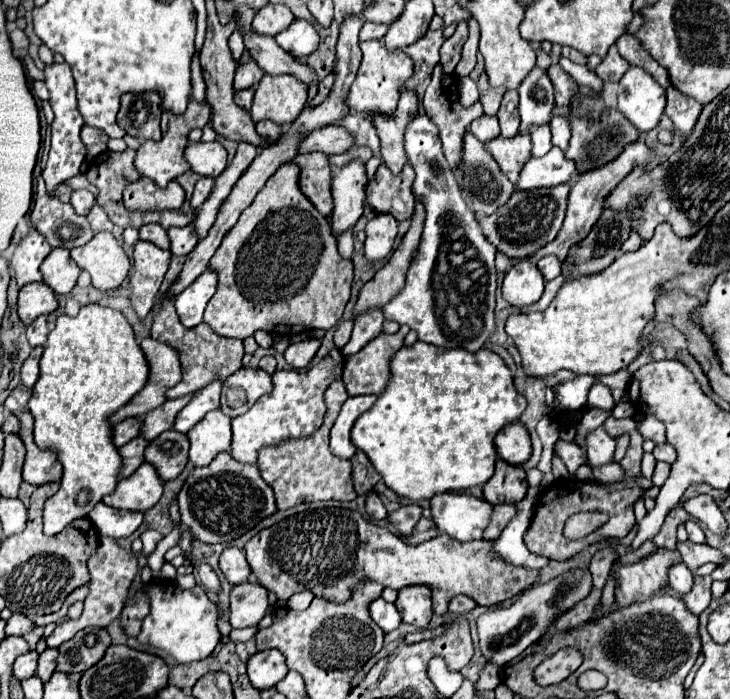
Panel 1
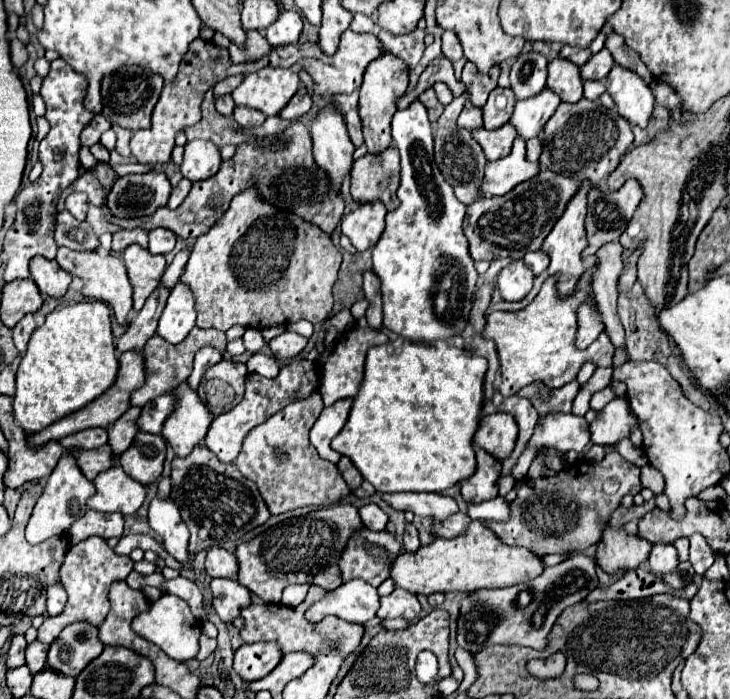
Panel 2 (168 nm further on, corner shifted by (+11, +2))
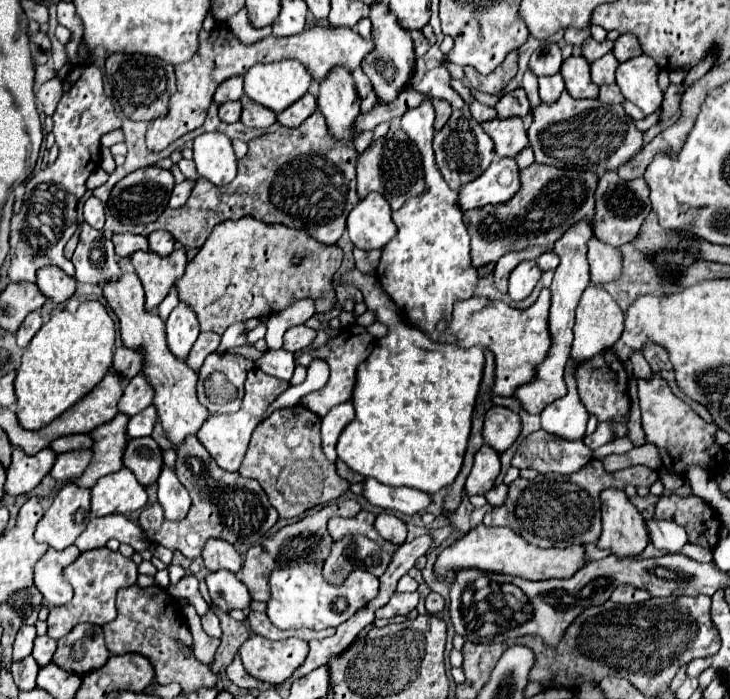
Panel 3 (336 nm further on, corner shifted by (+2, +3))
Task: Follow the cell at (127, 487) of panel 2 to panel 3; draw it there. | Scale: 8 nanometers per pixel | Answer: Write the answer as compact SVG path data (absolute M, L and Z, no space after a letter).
M120 469L116 473L104 475L92 487L92 517L104 517L112 513L128 515L146 505L148 495L144 485L138 483L130 469Z

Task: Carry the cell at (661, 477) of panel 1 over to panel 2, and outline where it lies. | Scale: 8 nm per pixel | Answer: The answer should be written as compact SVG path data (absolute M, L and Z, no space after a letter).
M645 464L641 468L641 482L645 488L651 488L655 494L663 492L663 474L655 470L651 464Z

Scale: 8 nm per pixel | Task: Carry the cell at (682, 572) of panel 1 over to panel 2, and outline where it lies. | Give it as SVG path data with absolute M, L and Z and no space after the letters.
M657 542L653 544L649 552L649 566L655 574L665 574L665 572L675 572L679 560L677 560L677 550L673 544Z

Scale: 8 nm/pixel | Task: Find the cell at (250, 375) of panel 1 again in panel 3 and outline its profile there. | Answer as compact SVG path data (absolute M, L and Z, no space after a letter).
M210 353L208 357L206 357L206 361L204 361L204 365L202 365L202 369L200 369L200 377L208 377L210 373L214 373L214 371L220 371L220 373L224 373L226 375L226 379L230 381L230 383L234 383L236 385L236 389L238 389L238 397L236 397L236 405L232 405L228 411L232 413L232 411L236 411L236 407L238 407L238 403L242 401L242 397L244 397L244 381L246 381L246 373L250 371L254 367L254 363L250 361L250 359L246 359L246 357L242 357L242 355L236 355L236 353L222 353L222 355L218 355L218 353Z

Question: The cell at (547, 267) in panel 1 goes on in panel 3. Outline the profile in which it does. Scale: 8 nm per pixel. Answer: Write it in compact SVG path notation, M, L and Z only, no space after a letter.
M546 251L546 253L542 253L542 255L536 259L536 263L538 263L538 267L540 267L542 271L548 271L548 269L556 269L558 263L560 263L560 259L558 259L558 255L556 255L554 251Z

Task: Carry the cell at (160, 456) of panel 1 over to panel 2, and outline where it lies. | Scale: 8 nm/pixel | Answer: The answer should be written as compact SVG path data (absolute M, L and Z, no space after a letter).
M139 432L133 440L133 446L129 446L129 450L119 456L119 464L133 480L147 486L151 482L157 482L157 478L161 476L165 450L167 442L163 440L163 436Z

